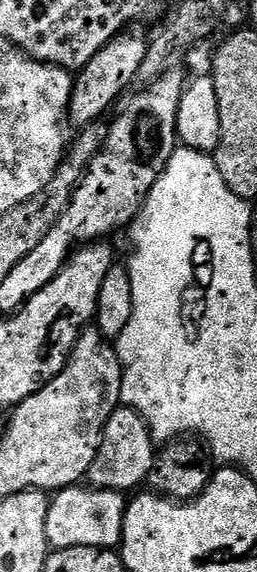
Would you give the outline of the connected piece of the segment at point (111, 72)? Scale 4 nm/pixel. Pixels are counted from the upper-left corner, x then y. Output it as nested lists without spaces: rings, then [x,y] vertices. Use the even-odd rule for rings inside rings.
[[[135,32],[120,34],[108,46],[101,48],[101,52],[97,52],[97,56],[93,56],[93,60],[89,60],[89,64],[84,70],[78,71],[73,82],[69,107],[70,121],[75,121],[76,127],[82,128],[89,125],[90,122],[100,121],[104,117],[102,114],[111,105],[114,107],[120,101],[119,93],[131,81],[134,83],[138,79],[139,69],[145,60],[148,39],[146,37],[138,38],[137,35],[131,33]]]

